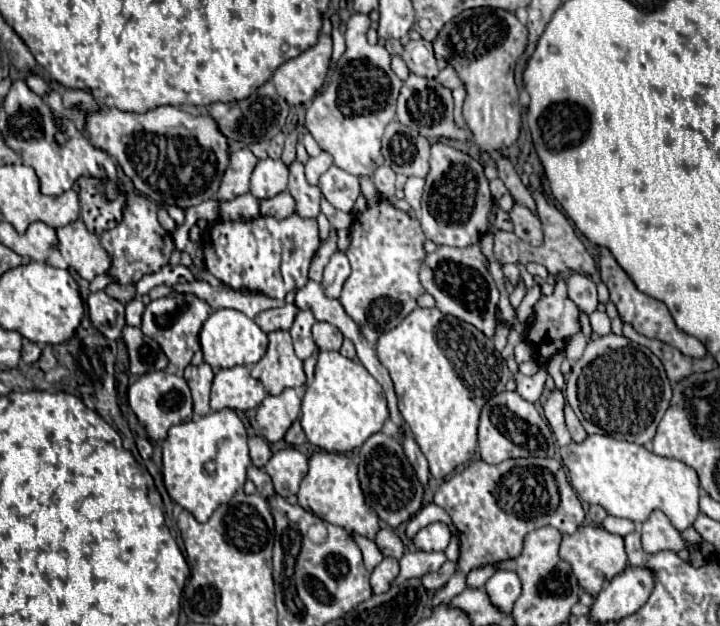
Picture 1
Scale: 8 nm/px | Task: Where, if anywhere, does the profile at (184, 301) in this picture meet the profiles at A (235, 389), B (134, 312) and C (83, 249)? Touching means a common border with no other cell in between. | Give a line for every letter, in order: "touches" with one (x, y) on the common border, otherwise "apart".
A: apart
B: touches (142, 316)
C: apart

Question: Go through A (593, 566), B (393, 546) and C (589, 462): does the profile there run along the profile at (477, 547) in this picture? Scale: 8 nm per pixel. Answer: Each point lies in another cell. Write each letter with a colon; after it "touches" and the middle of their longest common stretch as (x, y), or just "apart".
A: touches (575, 531)
B: apart
C: touches (569, 479)

